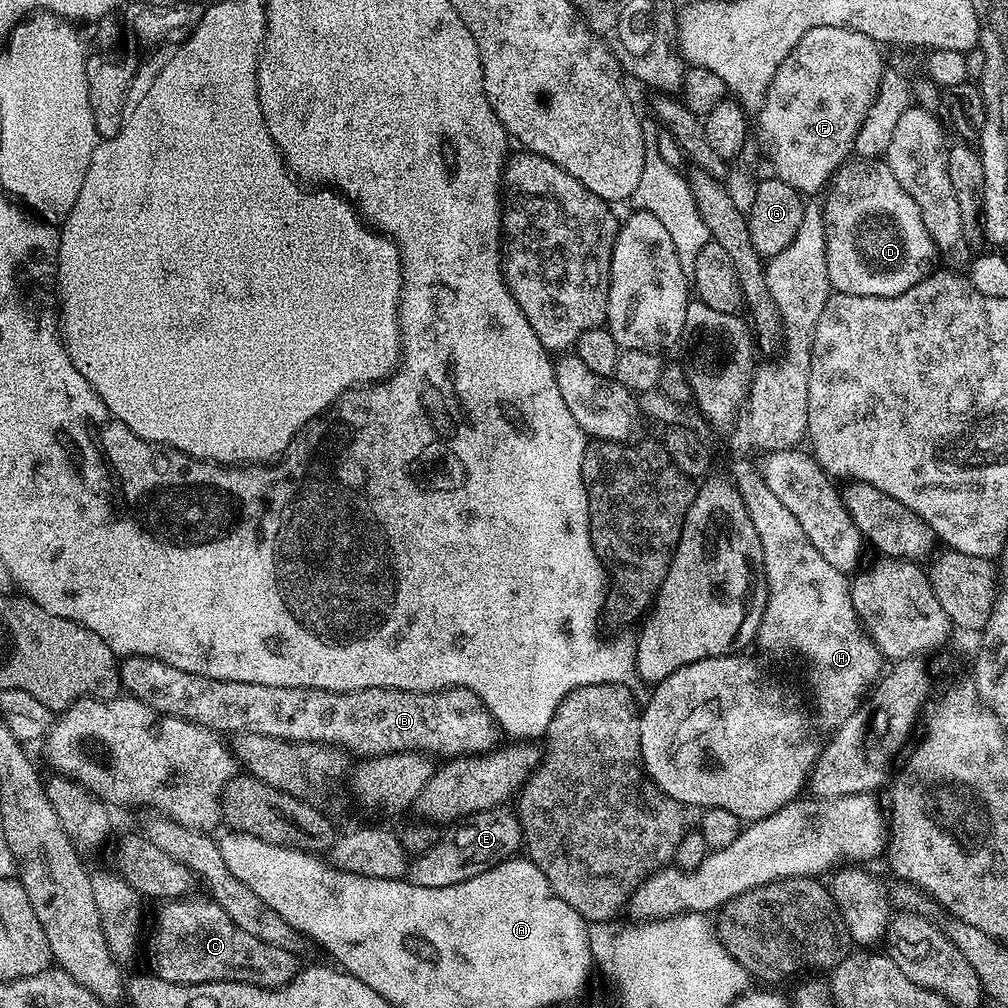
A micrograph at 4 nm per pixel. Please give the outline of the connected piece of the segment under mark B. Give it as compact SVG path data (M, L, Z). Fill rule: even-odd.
M125 656L119 661L120 687L127 695L132 696L138 702L150 706L155 712L161 712L164 716L177 716L183 720L189 720L195 724L201 724L207 728L213 728L221 734L243 734L253 732L279 740L309 740L315 744L335 744L357 757L385 756L387 752L423 752L433 754L435 757L451 758L457 756L470 756L476 753L489 752L497 747L498 729L495 720L484 708L484 703L465 688L445 688L442 692L411 692L410 690L394 690L393 688L367 688L366 690L354 690L353 692L331 692L330 690L318 690L317 688L287 688L286 686L262 686L250 682L234 682L233 680L219 680L202 674L194 674L186 670L178 670L178 666L170 666L161 660L152 660L149 656Z

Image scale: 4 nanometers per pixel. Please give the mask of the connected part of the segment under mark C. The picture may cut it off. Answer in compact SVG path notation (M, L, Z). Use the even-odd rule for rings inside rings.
M175 898L165 900L159 905L161 907L156 912L156 917L152 920L152 937L148 940L148 960L152 963L151 971L155 975L166 978L166 982L174 982L175 984L209 984L210 982L218 982L225 980L226 982L242 982L243 984L253 984L259 988L281 988L284 984L296 977L298 971L298 958L296 952L287 952L278 946L270 946L270 942L261 942L259 938L250 938L250 934L246 934L246 930L238 930L238 926L234 926L234 922L230 922L230 917L226 914L226 910L222 910L222 906L215 904L211 898L203 898L204 900L192 900L193 898Z

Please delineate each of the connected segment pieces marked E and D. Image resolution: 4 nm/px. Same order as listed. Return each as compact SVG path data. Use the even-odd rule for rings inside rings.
M501 806L476 812L463 822L449 827L449 832L445 831L434 846L411 861L407 879L418 886L431 888L454 886L498 866L503 860L513 859L519 853L516 851L521 851L524 832L520 828L519 815L506 809Z
M860 158L855 162L857 164L847 163L835 175L834 183L831 185L831 188L833 187L832 194L828 202L828 216L826 215L828 226L828 277L833 289L837 292L858 294L859 296L897 296L906 290L910 290L910 286L922 282L924 277L933 271L932 252L934 253L934 245L926 226L922 222L922 214L918 210L918 206L914 206L914 198L910 198L910 194L906 194L906 190L902 190L902 186L898 186L898 178L894 178L887 162L880 158Z

